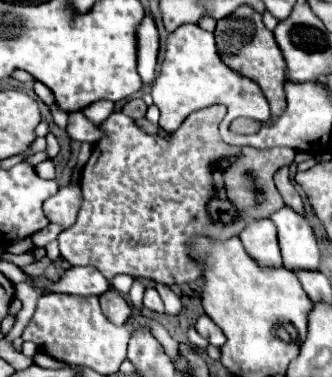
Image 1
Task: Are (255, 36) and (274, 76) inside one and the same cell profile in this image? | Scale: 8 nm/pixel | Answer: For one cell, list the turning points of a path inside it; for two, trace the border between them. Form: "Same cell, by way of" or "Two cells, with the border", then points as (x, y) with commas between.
Same cell, by way of (266, 56)

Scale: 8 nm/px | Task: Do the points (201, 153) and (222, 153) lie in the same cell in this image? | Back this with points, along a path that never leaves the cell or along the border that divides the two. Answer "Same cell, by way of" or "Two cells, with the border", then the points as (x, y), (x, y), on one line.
Same cell, by way of (211, 155)

